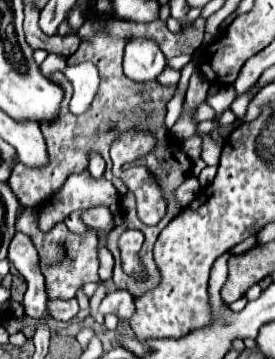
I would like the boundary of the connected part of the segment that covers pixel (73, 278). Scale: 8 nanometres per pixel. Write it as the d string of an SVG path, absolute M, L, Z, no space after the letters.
M24 208L24 212L16 220L16 230L28 234L40 254L40 270L46 278L46 292L50 300L70 300L76 296L82 284L98 282L98 256L96 256L98 236L94 234L92 228L88 228L86 236L70 232L64 224L56 224L50 232L42 232L38 228L38 210Z

